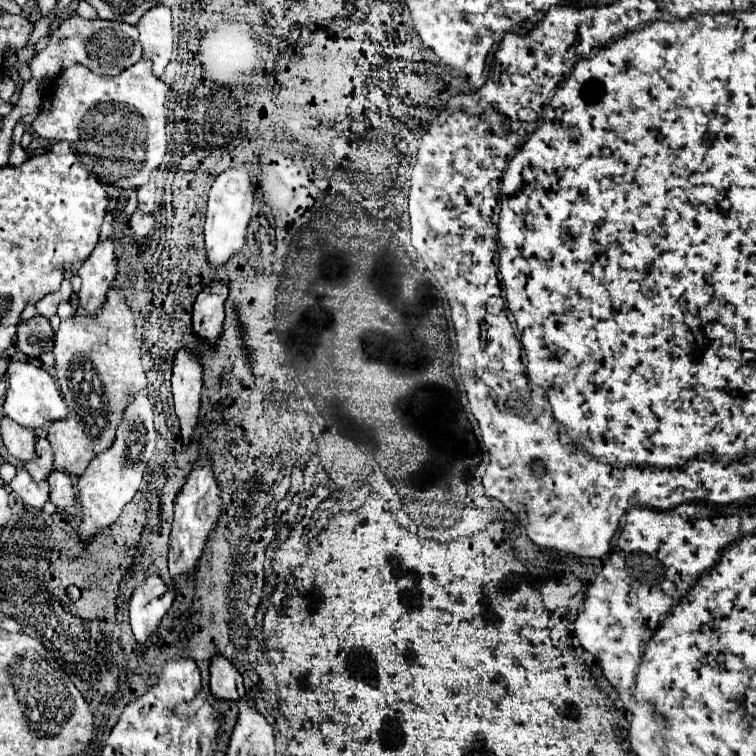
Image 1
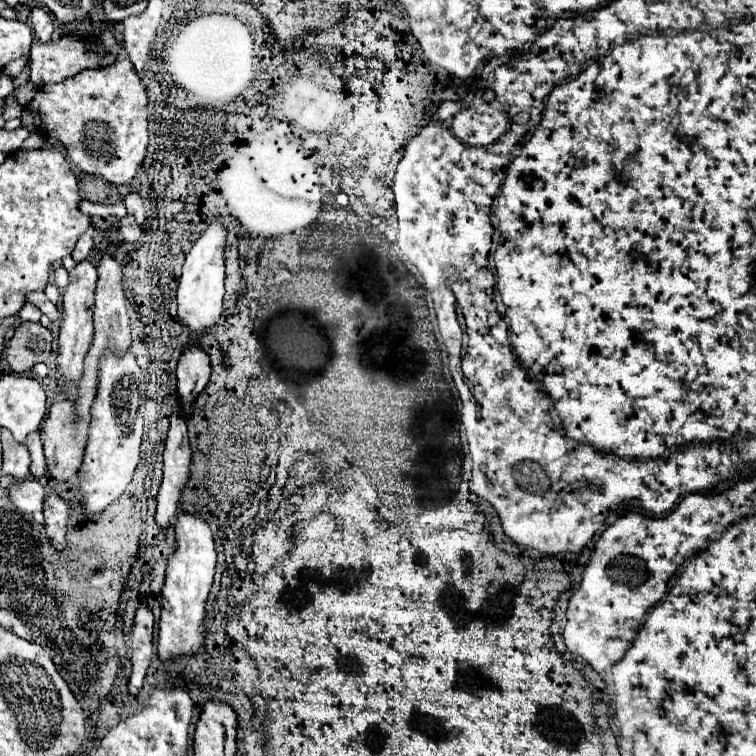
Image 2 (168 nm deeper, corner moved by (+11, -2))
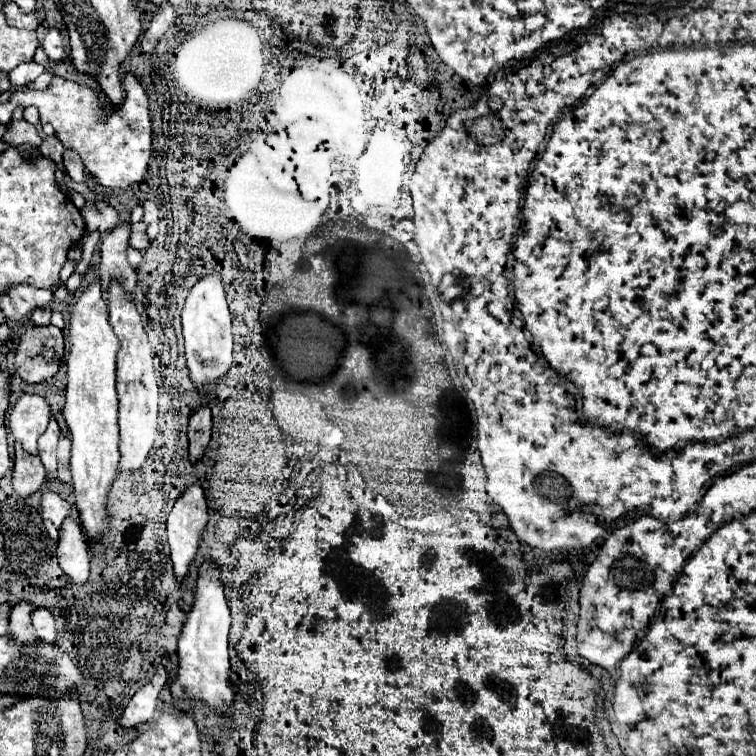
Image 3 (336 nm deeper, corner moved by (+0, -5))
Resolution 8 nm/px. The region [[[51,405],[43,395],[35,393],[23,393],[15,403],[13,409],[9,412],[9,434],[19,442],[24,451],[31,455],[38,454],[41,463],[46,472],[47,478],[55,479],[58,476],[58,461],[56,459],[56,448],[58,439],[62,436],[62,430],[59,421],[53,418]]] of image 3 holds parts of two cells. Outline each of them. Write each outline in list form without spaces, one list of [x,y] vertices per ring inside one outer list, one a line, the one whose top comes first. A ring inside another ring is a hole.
[[[23,393],[9,412],[9,434],[31,455],[38,454],[39,436],[53,418],[51,408],[43,395]]]
[[[54,418],[48,423],[47,430],[39,436],[38,456],[46,472],[47,478],[55,479],[58,476],[58,461],[56,459],[56,448],[58,439],[62,436],[59,421]]]

